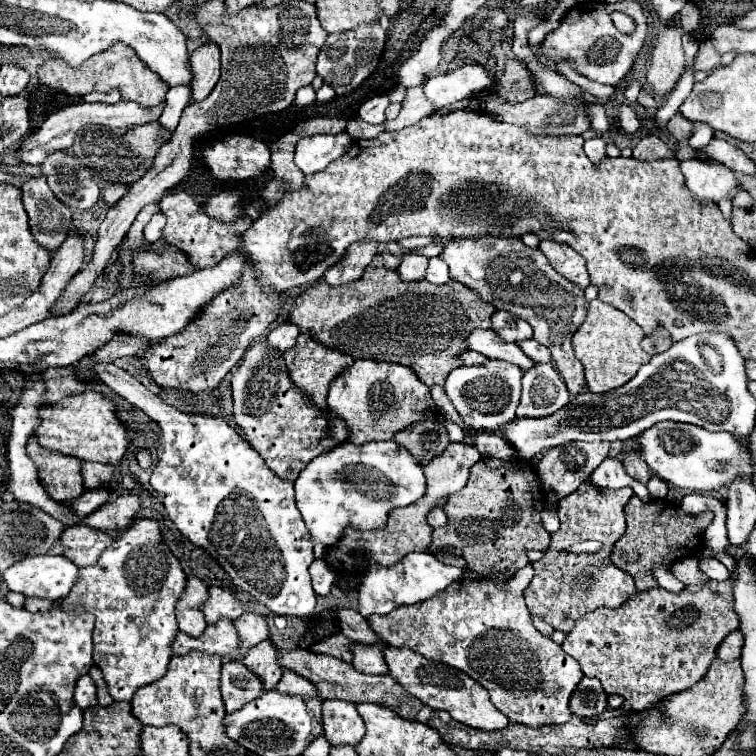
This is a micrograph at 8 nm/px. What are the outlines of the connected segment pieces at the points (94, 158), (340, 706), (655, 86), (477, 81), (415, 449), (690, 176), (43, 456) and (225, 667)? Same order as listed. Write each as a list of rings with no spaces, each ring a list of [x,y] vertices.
[[[148,122],[142,126],[128,126],[120,130],[106,130],[102,126],[86,126],[78,132],[74,140],[74,154],[80,158],[82,166],[86,166],[90,172],[100,174],[104,182],[110,184],[134,184],[146,170],[150,170],[154,162],[154,154],[158,154],[158,134],[162,134],[162,128],[158,122]]]
[[[326,700],[322,708],[322,716],[324,716],[322,720],[324,734],[330,746],[352,746],[352,748],[358,746],[366,730],[352,702]]]
[[[672,26],[658,32],[656,48],[652,50],[652,66],[646,74],[646,80],[656,96],[668,96],[686,70],[680,36],[680,26]]]
[[[462,66],[454,72],[432,76],[423,88],[426,98],[438,108],[443,108],[462,98],[472,98],[492,82],[494,78],[482,66]]]
[[[444,418],[424,420],[406,430],[400,430],[394,436],[394,442],[410,450],[418,464],[426,464],[450,446],[450,436],[444,428]]]
[[[690,158],[680,162],[680,170],[686,178],[686,186],[692,198],[700,204],[720,200],[734,200],[740,188],[736,172],[720,162],[708,162],[700,158]]]
[[[38,438],[28,440],[28,456],[34,460],[40,480],[48,494],[58,502],[72,502],[84,494],[82,462],[74,456],[58,454],[54,450],[42,450]]]
[[[238,660],[222,664],[220,692],[222,692],[226,712],[240,710],[248,702],[252,702],[260,694],[264,694],[262,680]]]

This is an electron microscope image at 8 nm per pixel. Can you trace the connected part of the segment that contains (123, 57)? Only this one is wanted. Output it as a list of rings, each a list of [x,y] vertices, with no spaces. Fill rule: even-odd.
[[[116,44],[106,52],[94,54],[92,58],[88,58],[80,68],[70,68],[64,62],[44,62],[38,68],[38,80],[44,86],[50,86],[54,90],[66,92],[70,96],[86,96],[90,92],[110,92],[110,90],[120,90],[124,100],[132,100],[138,102],[140,106],[158,106],[166,100],[166,90],[170,86],[166,86],[166,82],[162,82],[154,72],[150,72],[134,54],[134,50],[130,50],[124,44]]]

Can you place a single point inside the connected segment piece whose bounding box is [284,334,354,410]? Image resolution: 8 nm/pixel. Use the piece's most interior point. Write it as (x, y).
(312, 367)

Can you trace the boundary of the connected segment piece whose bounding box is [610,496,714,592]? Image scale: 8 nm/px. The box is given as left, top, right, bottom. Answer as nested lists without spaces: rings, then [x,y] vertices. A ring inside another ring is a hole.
[[[632,496],[630,502],[626,504],[626,532],[624,536],[614,544],[612,550],[612,562],[628,572],[636,580],[636,588],[640,592],[658,588],[658,582],[654,582],[652,566],[658,566],[658,562],[666,562],[666,566],[672,566],[678,556],[684,554],[686,548],[694,548],[702,544],[702,534],[710,526],[714,514],[704,512],[704,514],[684,514],[678,504],[668,502],[668,500],[654,500],[654,502],[642,502],[638,496]]]

